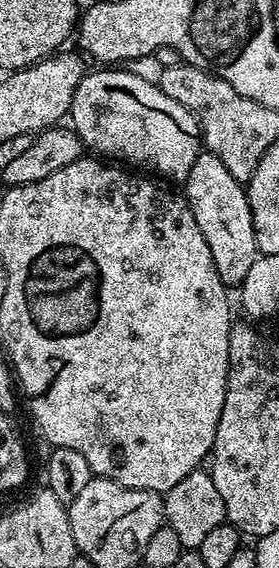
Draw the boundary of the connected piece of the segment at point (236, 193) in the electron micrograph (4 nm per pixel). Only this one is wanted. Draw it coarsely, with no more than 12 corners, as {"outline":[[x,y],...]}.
{"outline":[[200,150],[185,198],[217,277],[238,288],[259,255],[246,186]]}

